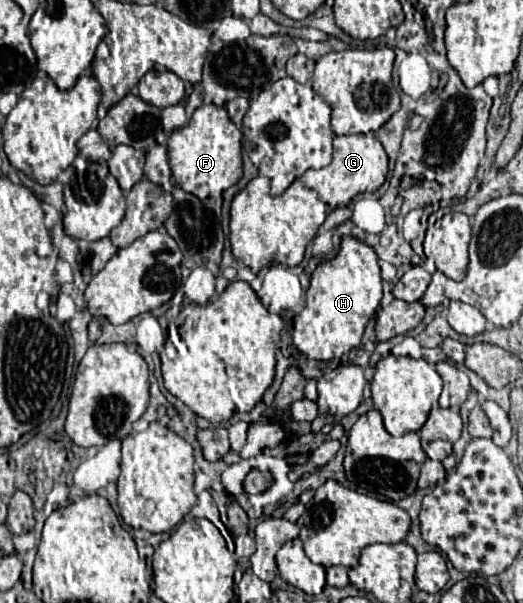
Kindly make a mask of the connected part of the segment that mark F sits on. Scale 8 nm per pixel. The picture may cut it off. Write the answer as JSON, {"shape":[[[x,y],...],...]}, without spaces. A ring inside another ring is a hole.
{"shape":[[[215,104],[199,106],[187,126],[177,128],[167,140],[167,154],[169,166],[173,172],[175,182],[189,194],[197,198],[219,198],[223,190],[237,184],[243,176],[243,162],[241,162],[241,130],[231,122],[227,110]]]}

